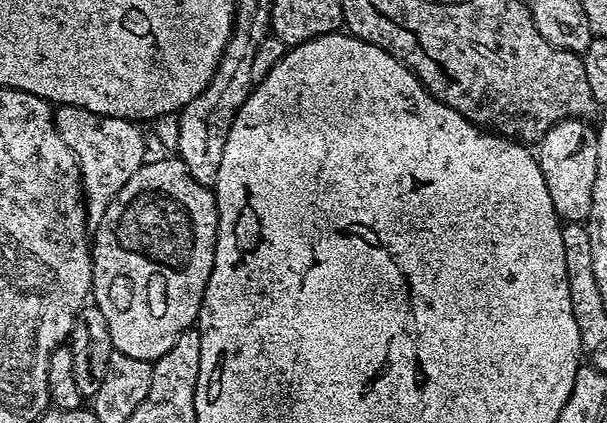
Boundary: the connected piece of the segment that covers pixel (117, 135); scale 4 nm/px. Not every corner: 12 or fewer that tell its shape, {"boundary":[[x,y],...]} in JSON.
{"boundary":[[56,108],[90,224],[146,162],[132,119]]}

